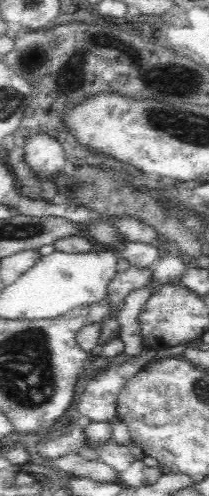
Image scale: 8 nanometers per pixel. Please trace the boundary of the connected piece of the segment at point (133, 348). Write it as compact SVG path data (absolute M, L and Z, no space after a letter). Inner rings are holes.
M140 290L127 297L123 307L117 312L120 339L124 343L124 353L136 356L143 348L143 332L140 329L141 311L151 292Z

